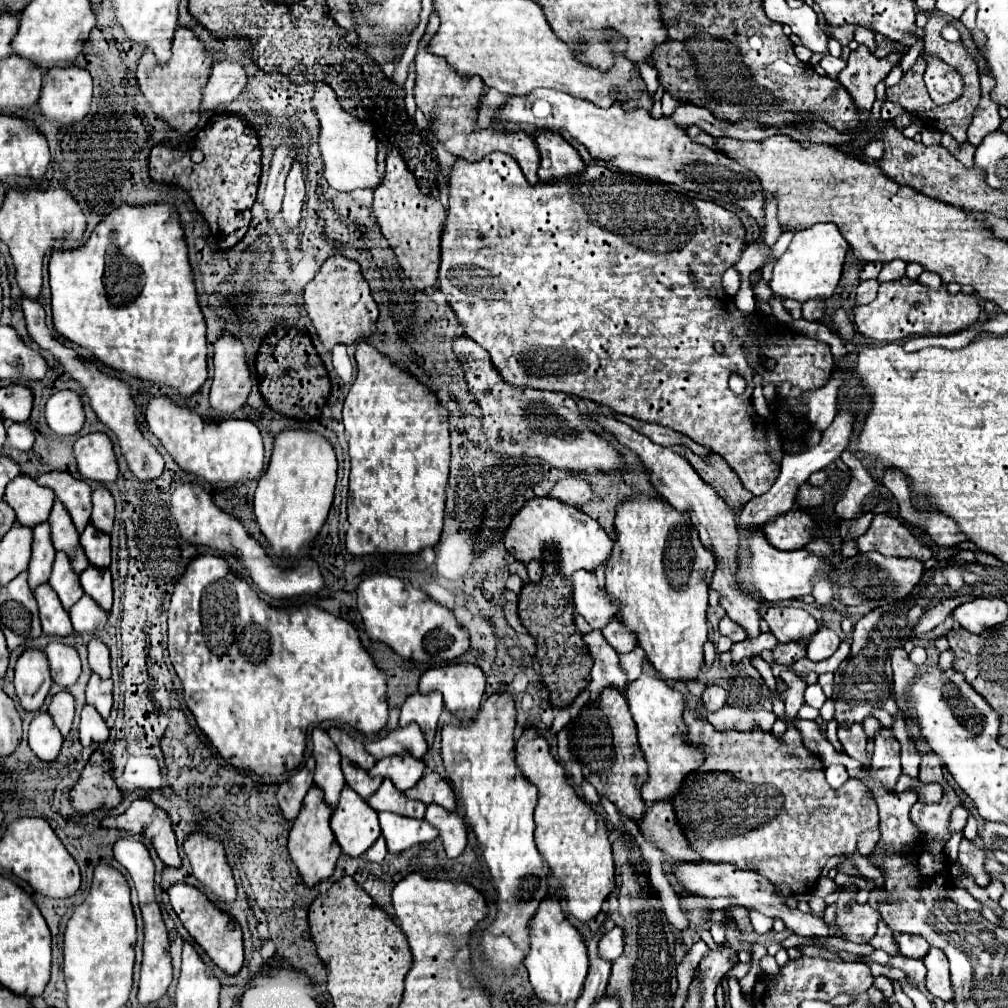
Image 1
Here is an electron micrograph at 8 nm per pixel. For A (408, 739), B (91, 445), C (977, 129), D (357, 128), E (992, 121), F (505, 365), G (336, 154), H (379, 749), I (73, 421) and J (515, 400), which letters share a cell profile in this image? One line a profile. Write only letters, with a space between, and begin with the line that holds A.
A H
B
C E
D G
F
I
J

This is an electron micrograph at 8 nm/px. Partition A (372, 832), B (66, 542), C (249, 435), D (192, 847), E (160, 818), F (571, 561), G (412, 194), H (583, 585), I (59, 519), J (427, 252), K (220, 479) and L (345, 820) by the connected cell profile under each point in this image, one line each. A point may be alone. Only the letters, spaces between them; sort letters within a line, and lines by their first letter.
A L
B I
C K
D
E
F
G J
H

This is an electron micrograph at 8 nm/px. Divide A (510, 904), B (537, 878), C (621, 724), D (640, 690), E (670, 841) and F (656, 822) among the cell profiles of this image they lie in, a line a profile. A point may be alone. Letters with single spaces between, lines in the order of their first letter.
A B
C
D
E F

